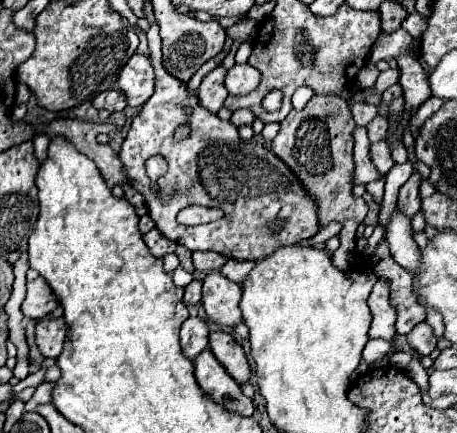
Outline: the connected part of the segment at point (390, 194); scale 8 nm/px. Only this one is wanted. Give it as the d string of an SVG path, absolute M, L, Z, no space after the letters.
M410 160L406 164L394 164L392 170L388 172L388 176L386 176L386 190L384 190L384 204L382 204L382 212L380 212L382 226L388 226L394 202L398 200L398 190L410 178L412 172L414 172L414 166L412 166Z

